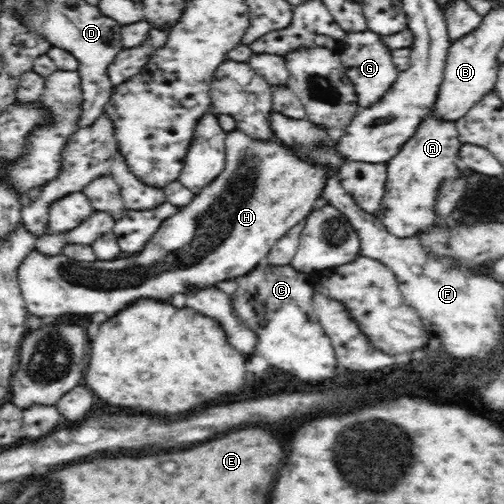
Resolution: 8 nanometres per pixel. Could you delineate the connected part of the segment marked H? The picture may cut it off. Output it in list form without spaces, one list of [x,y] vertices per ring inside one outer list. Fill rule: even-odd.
[[[236,129],[227,133],[227,136],[225,137],[225,151],[226,158],[222,172],[220,172],[210,184],[201,188],[200,192],[197,195],[194,195],[190,204],[180,207],[179,212],[174,214],[172,218],[164,220],[162,226],[158,228],[158,232],[152,236],[152,240],[149,240],[143,250],[136,253],[136,256],[122,255],[116,260],[82,262],[62,254],[46,256],[36,251],[36,249],[31,250],[31,253],[19,264],[17,270],[18,284],[29,314],[34,314],[34,316],[39,316],[41,319],[50,320],[51,322],[55,322],[56,318],[64,314],[84,315],[104,312],[106,316],[114,316],[116,312],[120,312],[120,310],[126,308],[128,304],[136,302],[136,298],[156,298],[156,300],[166,300],[166,298],[170,298],[170,296],[174,296],[174,294],[180,294],[180,292],[186,292],[186,290],[188,290],[188,292],[194,291],[192,288],[216,288],[214,284],[246,275],[247,272],[250,272],[254,267],[261,264],[261,260],[271,251],[271,248],[275,246],[276,241],[281,236],[284,236],[284,234],[286,234],[295,224],[304,221],[305,217],[313,212],[314,203],[322,196],[322,190],[324,190],[324,186],[326,186],[328,171],[326,171],[324,165],[316,165],[316,161],[308,163],[306,159],[298,157],[298,155],[294,153],[294,149],[284,145],[284,143],[277,140],[270,140],[268,142],[265,142],[264,140],[252,140],[252,137],[248,138],[248,134]]]

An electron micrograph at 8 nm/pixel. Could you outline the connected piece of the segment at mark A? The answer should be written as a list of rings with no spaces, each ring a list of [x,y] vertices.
[[[428,114],[419,124],[417,132],[411,137],[406,144],[393,156],[387,165],[387,178],[385,193],[382,202],[375,215],[380,222],[388,229],[388,232],[400,238],[420,236],[428,227],[435,224],[436,218],[435,205],[437,204],[436,196],[438,196],[438,188],[440,184],[448,182],[448,180],[456,180],[460,170],[463,168],[459,163],[459,135],[454,121],[444,121],[436,119]]]

